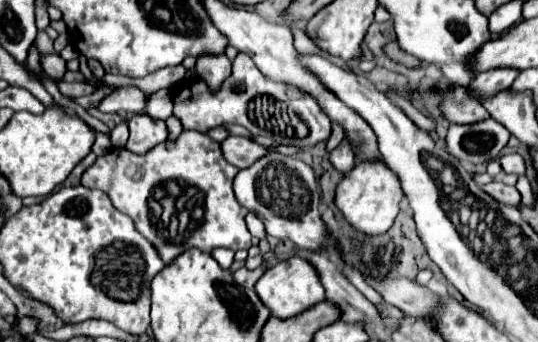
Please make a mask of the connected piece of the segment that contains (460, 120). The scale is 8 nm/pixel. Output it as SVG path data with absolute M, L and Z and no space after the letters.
M446 97L442 111L450 123L458 123L458 125L472 125L472 123L480 123L484 119L490 119L490 115L482 107L482 103L472 101L472 99Z

